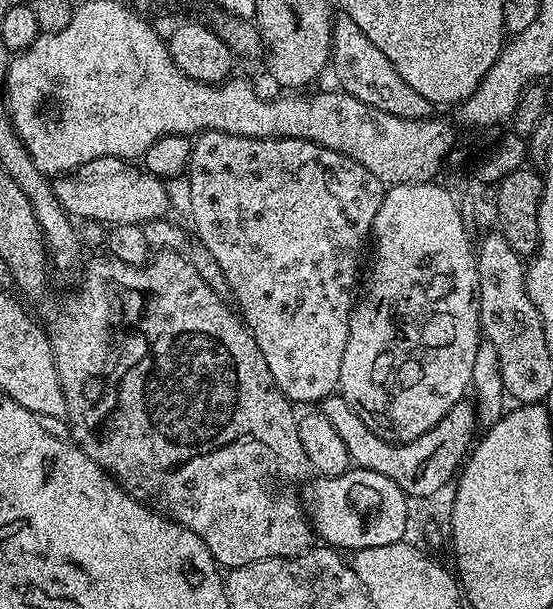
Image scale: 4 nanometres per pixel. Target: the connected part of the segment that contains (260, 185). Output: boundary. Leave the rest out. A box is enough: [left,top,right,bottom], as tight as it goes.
[187,131,387,405]

